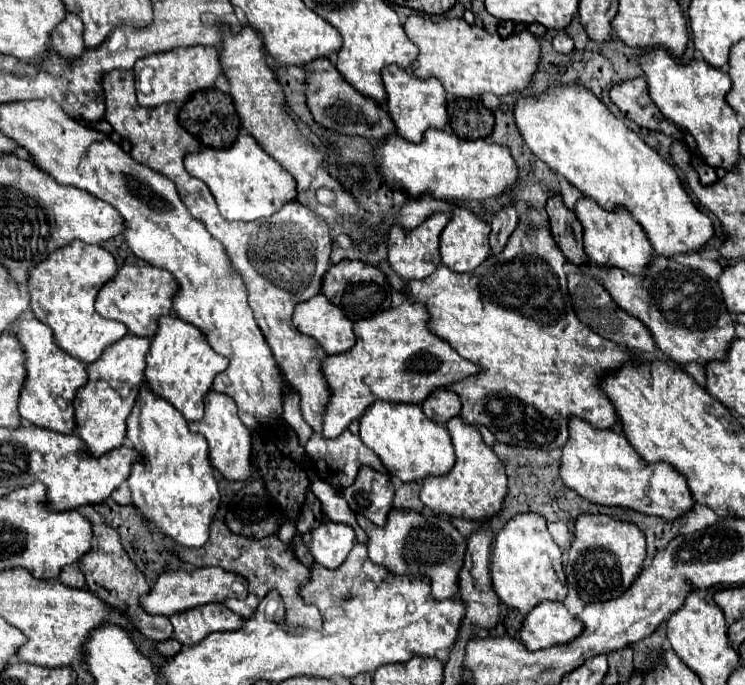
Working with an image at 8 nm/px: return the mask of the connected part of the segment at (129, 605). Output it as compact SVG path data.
M93 524L93 548L81 558L79 568L85 574L89 590L95 596L103 598L109 606L123 610L143 636L147 636L153 642L163 642L173 636L173 626L167 616L153 616L153 614L145 612L143 606L139 604L139 598L149 592L149 584L145 582L145 576L135 568L135 564L129 560L127 552L121 546L119 534L111 526Z

